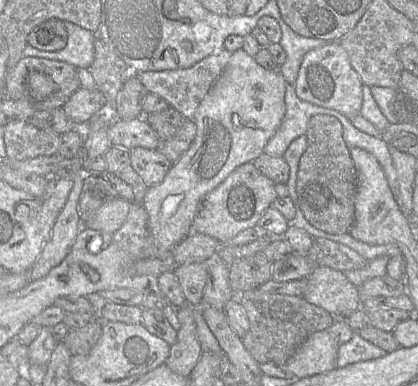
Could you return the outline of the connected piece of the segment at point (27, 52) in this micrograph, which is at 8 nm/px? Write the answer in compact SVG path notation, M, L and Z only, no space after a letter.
M63 21L68 39L66 46L59 51L41 51L28 43L23 49L24 57L39 57L57 60L74 65L76 68L89 68L94 60L94 40L96 35L76 24Z

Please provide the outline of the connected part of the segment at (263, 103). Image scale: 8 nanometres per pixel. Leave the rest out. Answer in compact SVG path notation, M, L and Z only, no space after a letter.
M242 48L232 53L231 58L224 68L223 72L221 73L220 77L203 98L194 114L193 121L196 124L196 135L192 144L190 145L188 150L175 163L172 164L163 181L159 184L146 188L145 192L143 193L142 205L144 206L149 217L149 234L159 250L172 250L172 248L176 244L178 244L187 235L189 235L192 232L192 222L195 217L196 211L204 196L212 191L214 188L216 188L220 183L222 183L237 167L248 162L253 162L262 153L264 153L264 148L266 144L281 125L284 115L286 113L285 92L287 84L288 83L279 70L269 71L264 69L256 62L254 57L248 55Z

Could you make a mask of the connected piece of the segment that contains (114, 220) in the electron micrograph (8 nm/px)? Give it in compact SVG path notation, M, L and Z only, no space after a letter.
M113 198L105 202L84 224L85 227L113 234L126 220L132 202L123 198Z

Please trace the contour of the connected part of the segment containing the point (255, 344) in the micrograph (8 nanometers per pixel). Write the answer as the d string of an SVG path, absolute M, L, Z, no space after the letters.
M257 288L236 295L250 325L247 334L241 339L245 348L259 364L273 362L285 365L311 334L327 330L334 322L333 314L309 303L302 296L264 292Z

